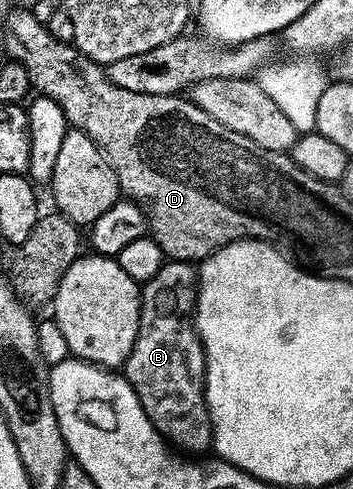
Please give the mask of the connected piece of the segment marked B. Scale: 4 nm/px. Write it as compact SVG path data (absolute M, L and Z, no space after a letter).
M165 261L158 276L143 283L140 291L140 323L134 348L125 360L122 373L134 388L146 416L154 428L173 447L181 451L193 450L193 455L200 456L204 449L213 445L212 417L208 415L208 405L204 399L204 346L196 335L194 325L194 307L198 289L198 274L191 262Z

